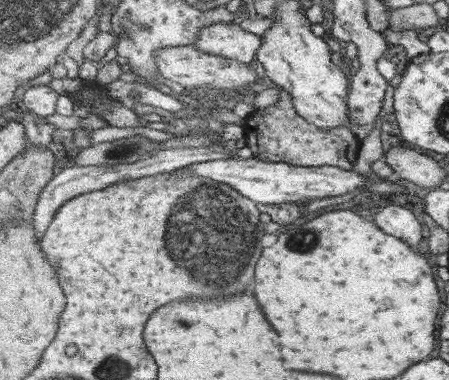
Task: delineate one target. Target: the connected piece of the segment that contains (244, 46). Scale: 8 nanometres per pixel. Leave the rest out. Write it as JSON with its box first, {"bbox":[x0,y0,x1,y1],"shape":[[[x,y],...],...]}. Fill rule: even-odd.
{"bbox":[195,22,263,64],"shape":[[[226,22],[203,27],[195,47],[203,52],[249,64],[256,58],[261,45],[263,39],[260,34],[255,35],[237,24]]]}

